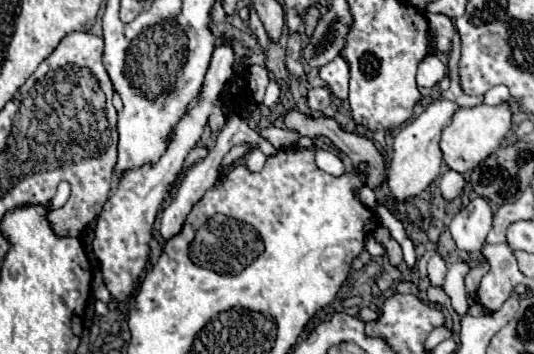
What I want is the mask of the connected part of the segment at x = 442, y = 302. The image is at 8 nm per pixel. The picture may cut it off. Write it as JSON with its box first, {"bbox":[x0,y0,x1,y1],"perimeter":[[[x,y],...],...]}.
{"bbox":[427,286,459,334],"perimeter":[[[429,286],[429,290],[427,290],[427,298],[429,298],[431,304],[439,304],[439,306],[445,306],[445,308],[449,310],[449,314],[453,316],[453,322],[455,322],[455,326],[453,326],[453,334],[457,334],[457,332],[459,332],[459,316],[457,316],[457,312],[453,310],[451,300],[449,300],[449,296],[443,292],[443,288],[441,288],[441,286]]]}

